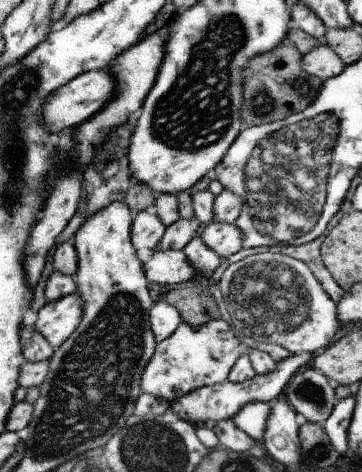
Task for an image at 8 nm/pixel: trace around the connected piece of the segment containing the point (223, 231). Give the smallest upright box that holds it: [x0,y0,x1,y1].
[199,221,243,258]

